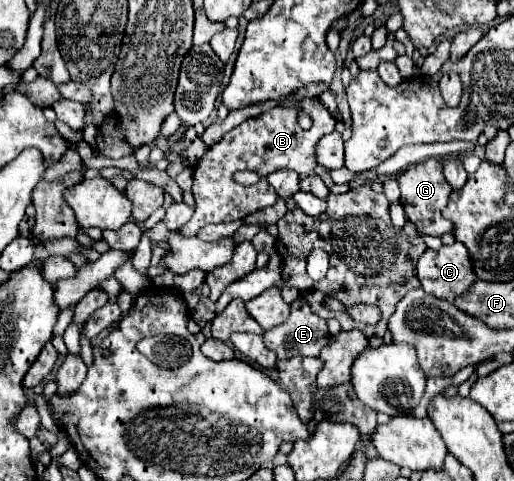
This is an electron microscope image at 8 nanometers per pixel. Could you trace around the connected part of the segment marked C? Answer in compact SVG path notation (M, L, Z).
M452 243L452 245L442 245L440 249L426 249L416 265L416 275L422 283L422 289L426 293L432 293L438 299L446 299L446 301L454 301L460 293L464 293L470 283L476 281L472 263L470 263L470 255L468 249L462 243Z

